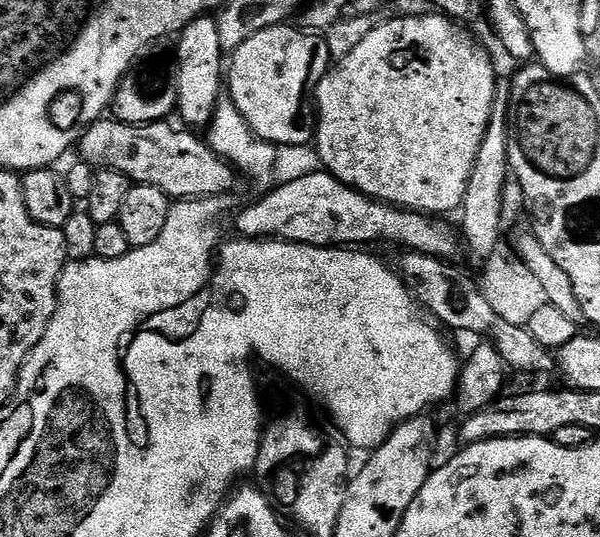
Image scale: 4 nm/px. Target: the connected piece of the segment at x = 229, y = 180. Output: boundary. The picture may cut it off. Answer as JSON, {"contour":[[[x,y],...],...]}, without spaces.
{"contour":[[[102,117],[97,123],[92,123],[84,130],[84,135],[78,144],[79,162],[89,163],[94,169],[117,171],[133,184],[154,185],[168,194],[173,201],[187,201],[190,199],[215,200],[215,195],[228,195],[236,187],[238,172],[227,159],[223,159],[212,147],[208,146],[199,134],[179,126],[171,127],[171,122],[158,123],[121,123],[115,117]]]}

